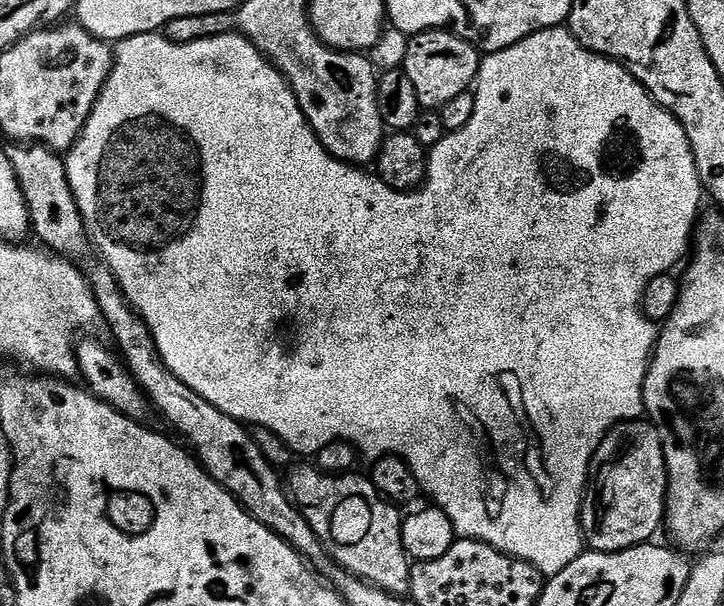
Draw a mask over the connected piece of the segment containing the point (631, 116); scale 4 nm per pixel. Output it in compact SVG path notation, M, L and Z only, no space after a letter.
M567 27L547 28L530 34L522 42L506 50L487 53L480 61L474 95L474 115L470 117L470 122L466 122L462 130L447 133L442 142L438 142L438 146L434 146L428 152L428 175L425 176L423 185L411 192L399 192L386 186L386 182L382 182L380 177L371 171L347 164L345 160L334 158L325 150L298 106L298 98L288 85L286 77L245 36L230 32L224 36L202 38L189 44L176 44L164 34L147 32L141 36L132 36L129 40L121 40L115 45L112 72L108 75L108 81L100 92L98 102L82 134L66 153L68 181L70 190L78 202L84 225L88 228L89 241L94 245L95 251L97 248L104 255L103 263L119 281L128 303L148 324L160 351L160 357L168 365L168 369L182 382L186 382L190 390L202 394L206 402L218 406L218 410L222 410L241 424L265 428L278 434L278 438L282 438L282 442L293 454L300 455L301 452L302 455L312 458L318 450L322 450L322 446L330 446L335 440L345 440L363 459L365 456L365 461L368 462L380 460L384 456L397 456L410 466L419 491L423 495L425 492L432 499L429 501L435 507L441 508L446 518L450 518L457 537L465 540L483 540L499 552L505 552L507 556L534 565L541 576L549 578L566 569L566 566L585 551L584 532L580 529L580 504L588 486L593 454L609 430L618 424L626 424L629 420L639 420L645 415L644 379L648 373L648 361L652 359L656 347L658 324L644 313L644 293L648 291L651 280L671 273L672 267L680 259L685 259L690 246L690 235L698 218L696 207L700 204L702 185L696 172L692 147L686 138L686 130L682 130L678 118L674 118L674 114L665 110L618 61L609 60L607 56L600 56L588 48L583 48Z

